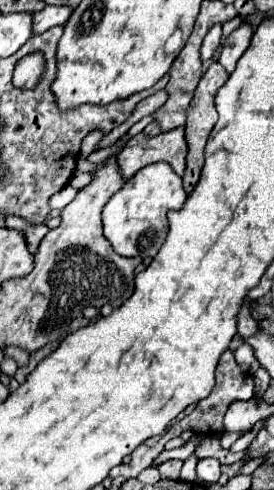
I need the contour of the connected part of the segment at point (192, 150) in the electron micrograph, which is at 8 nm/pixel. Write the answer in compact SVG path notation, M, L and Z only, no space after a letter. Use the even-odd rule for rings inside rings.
M211 63L211 67L205 71L205 75L201 77L197 89L195 89L195 97L187 109L187 123L185 123L185 139L187 139L187 167L185 167L185 173L183 173L183 189L185 193L191 193L199 181L199 175L201 175L201 169L203 169L203 149L205 149L205 143L207 143L207 137L217 121L217 109L215 109L215 95L219 91L219 87L225 85L225 81L229 79L229 75L225 73L225 69L219 65L219 63Z

